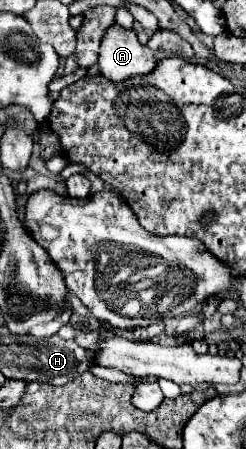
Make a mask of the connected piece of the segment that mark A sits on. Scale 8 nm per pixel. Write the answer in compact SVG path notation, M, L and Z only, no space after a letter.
M117 23L107 29L99 49L99 71L113 83L123 83L135 75L147 75L155 69L155 53L137 41L133 31Z

